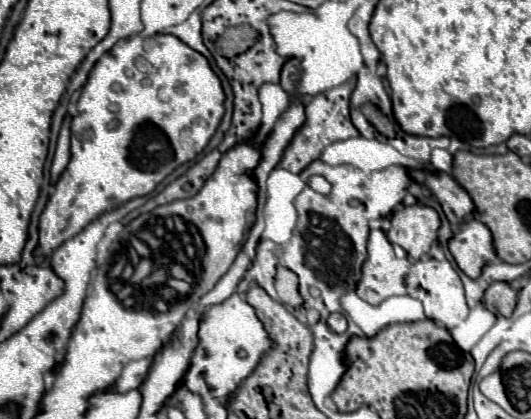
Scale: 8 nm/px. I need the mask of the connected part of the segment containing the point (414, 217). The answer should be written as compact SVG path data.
M414 204L392 214L392 226L386 232L390 244L402 246L410 258L418 260L430 250L440 228L440 218L434 208Z

